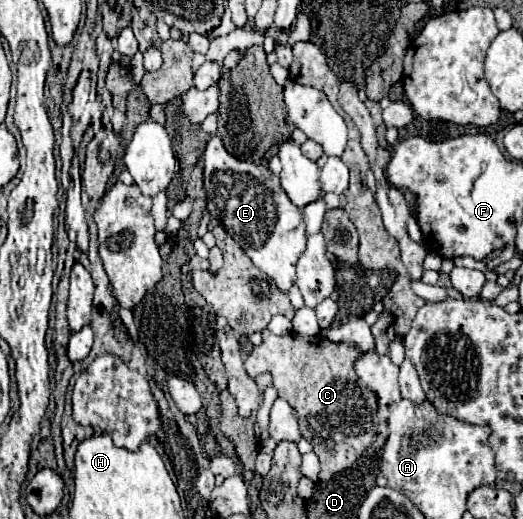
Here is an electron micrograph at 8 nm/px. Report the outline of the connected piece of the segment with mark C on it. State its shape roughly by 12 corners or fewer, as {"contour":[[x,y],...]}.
{"contour":[[264,329],[244,363],[272,375],[320,481],[376,439],[360,351]]}

